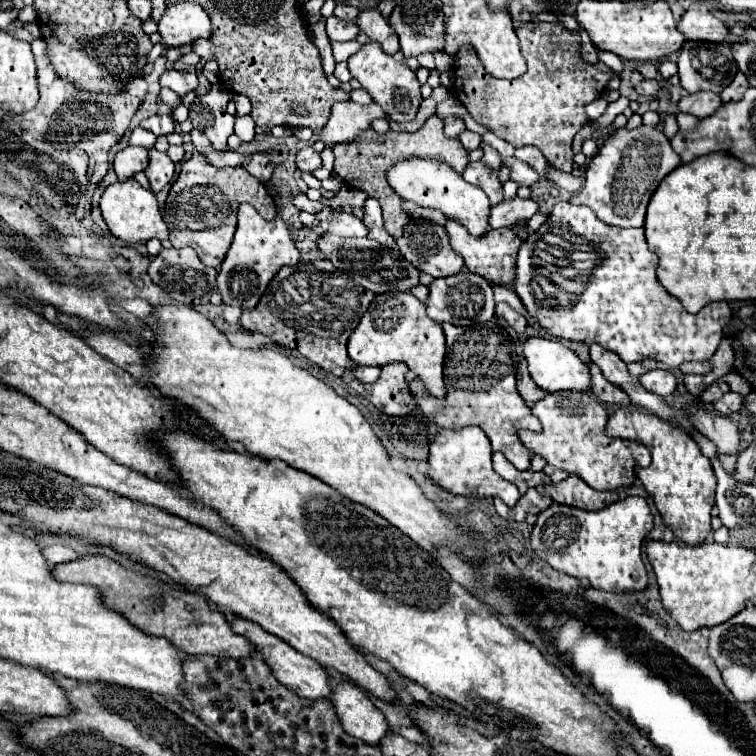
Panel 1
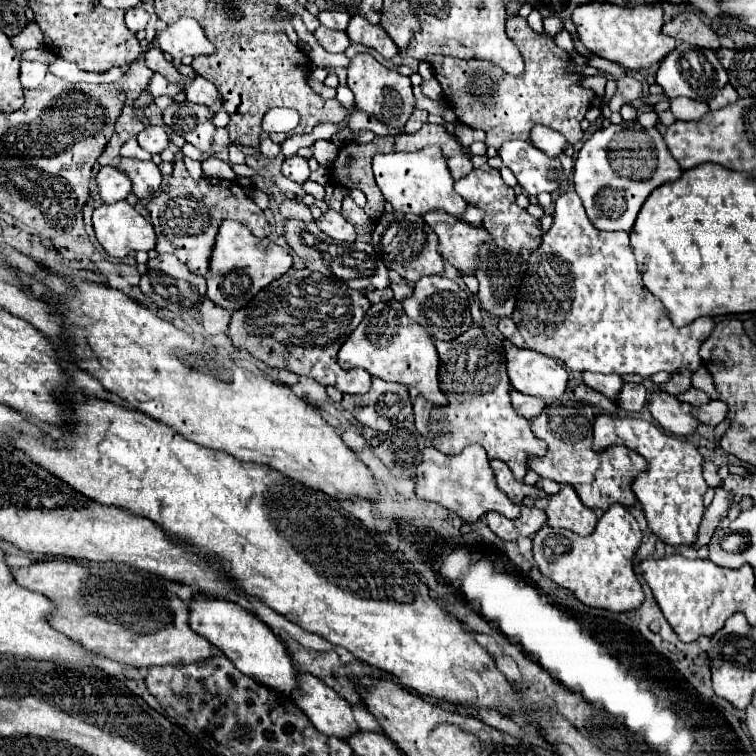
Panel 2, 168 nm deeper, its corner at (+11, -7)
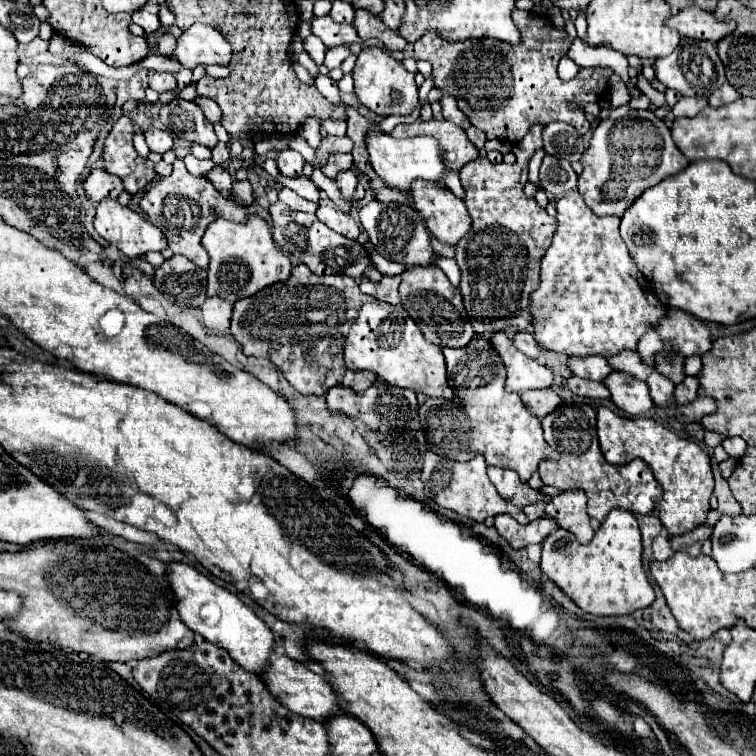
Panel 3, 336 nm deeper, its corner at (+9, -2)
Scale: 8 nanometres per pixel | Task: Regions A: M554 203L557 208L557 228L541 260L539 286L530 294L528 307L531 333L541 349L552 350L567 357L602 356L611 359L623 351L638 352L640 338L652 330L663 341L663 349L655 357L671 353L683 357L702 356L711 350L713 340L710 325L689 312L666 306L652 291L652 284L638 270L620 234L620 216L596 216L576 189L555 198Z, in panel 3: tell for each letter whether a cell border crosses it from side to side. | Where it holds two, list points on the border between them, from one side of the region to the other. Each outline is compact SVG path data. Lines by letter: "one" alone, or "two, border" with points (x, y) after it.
A: one

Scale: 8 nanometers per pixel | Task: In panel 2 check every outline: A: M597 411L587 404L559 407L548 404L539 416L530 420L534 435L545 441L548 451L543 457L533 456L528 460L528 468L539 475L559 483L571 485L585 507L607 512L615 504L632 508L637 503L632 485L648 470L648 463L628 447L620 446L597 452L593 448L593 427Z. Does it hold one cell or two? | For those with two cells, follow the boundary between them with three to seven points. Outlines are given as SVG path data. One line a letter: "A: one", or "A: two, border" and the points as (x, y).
A: one

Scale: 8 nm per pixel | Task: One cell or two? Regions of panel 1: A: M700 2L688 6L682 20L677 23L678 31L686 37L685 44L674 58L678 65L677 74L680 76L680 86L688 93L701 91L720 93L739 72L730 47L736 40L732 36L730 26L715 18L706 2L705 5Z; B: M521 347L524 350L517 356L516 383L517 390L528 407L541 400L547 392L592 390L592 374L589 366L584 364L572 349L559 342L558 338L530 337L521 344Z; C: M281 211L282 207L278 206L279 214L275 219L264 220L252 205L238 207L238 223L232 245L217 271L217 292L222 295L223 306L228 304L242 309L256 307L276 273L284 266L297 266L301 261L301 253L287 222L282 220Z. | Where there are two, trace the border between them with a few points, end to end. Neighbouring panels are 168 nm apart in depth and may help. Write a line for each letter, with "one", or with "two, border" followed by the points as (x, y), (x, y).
A: two, border (686, 41), (704, 40), (727, 43), (729, 45)
B: two, border (521, 352), (526, 360), (527, 372), (531, 379), (547, 391)
C: one

